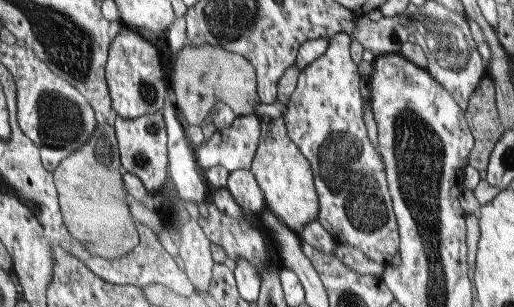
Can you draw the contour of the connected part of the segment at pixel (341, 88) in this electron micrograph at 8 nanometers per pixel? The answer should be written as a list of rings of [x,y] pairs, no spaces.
[[[342,31],[328,39],[326,52],[301,72],[296,91],[289,98],[287,112],[282,118],[287,124],[288,135],[307,157],[315,175],[316,191],[320,198],[319,217],[315,220],[331,234],[337,244],[360,249],[372,261],[391,266],[393,257],[400,253],[398,223],[387,191],[388,175],[385,175],[384,157],[373,149],[363,123],[359,73],[357,65],[349,57],[349,45],[351,36]]]

